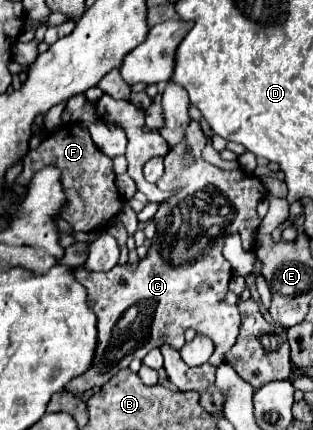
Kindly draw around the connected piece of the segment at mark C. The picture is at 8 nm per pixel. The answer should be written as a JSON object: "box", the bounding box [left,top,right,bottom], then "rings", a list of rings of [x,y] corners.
{"box":[64,121,266,395],"rings":[[[196,121],[186,131],[186,145],[196,155],[192,167],[182,167],[180,155],[184,153],[184,145],[172,147],[164,157],[166,173],[156,185],[162,191],[174,191],[174,195],[162,201],[154,215],[156,235],[152,237],[148,255],[136,265],[118,263],[108,273],[94,273],[84,265],[72,269],[74,279],[88,291],[88,307],[96,313],[98,343],[92,369],[72,379],[64,387],[66,391],[80,395],[104,385],[104,381],[128,367],[132,359],[144,359],[164,337],[174,349],[180,349],[184,345],[184,331],[190,327],[198,335],[212,339],[214,353],[210,365],[214,367],[224,361],[224,353],[238,337],[240,313],[236,307],[222,303],[232,277],[232,267],[224,259],[222,247],[226,237],[238,233],[242,247],[252,249],[254,231],[260,225],[256,205],[266,197],[266,189],[258,177],[250,177],[240,169],[222,171],[202,161],[200,153],[206,139]]]}

